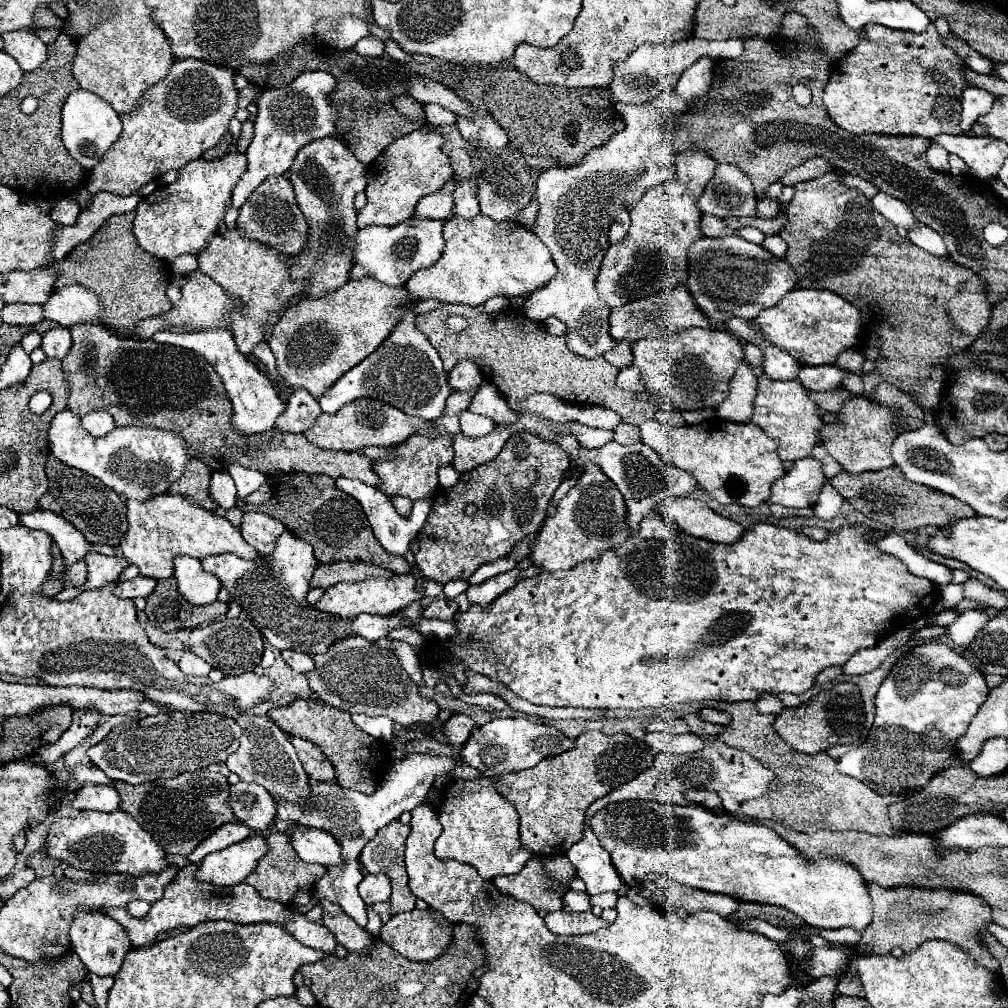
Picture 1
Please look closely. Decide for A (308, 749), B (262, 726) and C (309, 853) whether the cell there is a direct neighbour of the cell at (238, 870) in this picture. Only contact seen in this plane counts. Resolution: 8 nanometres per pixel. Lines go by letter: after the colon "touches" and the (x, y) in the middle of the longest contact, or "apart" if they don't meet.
A: apart
B: apart
C: apart

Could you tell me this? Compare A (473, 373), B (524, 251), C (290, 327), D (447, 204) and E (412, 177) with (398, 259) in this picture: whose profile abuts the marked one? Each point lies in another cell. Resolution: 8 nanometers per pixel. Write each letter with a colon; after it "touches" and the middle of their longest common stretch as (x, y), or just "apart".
A: apart
B: touches (439, 256)
C: touches (374, 279)
D: touches (428, 219)
E: touches (385, 226)

